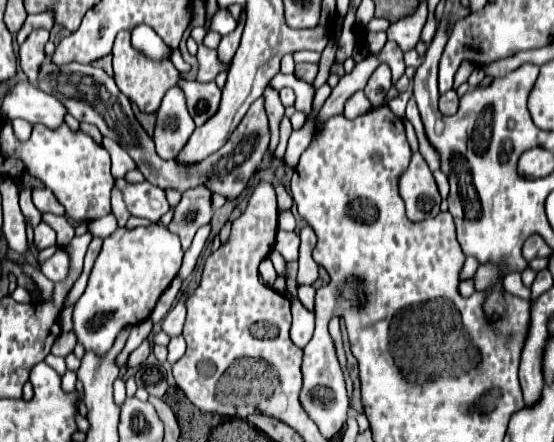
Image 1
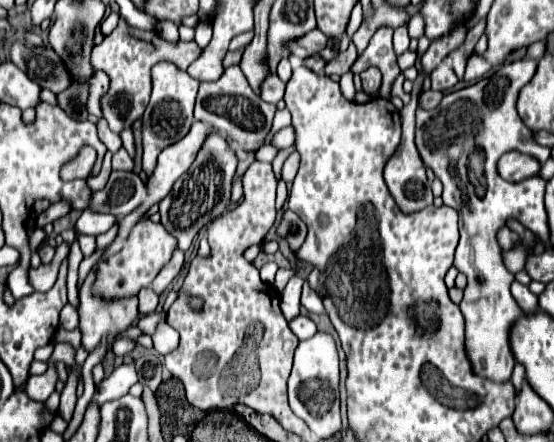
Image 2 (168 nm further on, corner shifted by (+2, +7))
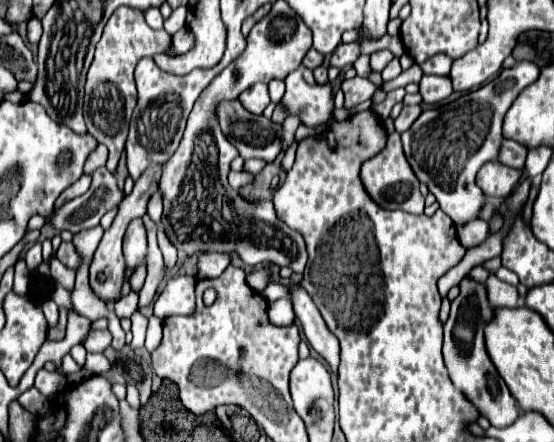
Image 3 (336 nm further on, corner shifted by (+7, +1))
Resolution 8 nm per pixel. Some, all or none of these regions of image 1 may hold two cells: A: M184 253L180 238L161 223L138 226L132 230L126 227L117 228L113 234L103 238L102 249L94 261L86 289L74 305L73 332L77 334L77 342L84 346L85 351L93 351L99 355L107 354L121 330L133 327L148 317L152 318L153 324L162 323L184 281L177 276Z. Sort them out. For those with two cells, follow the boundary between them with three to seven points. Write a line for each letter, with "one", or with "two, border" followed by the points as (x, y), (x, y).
A: two, border (176, 274), (161, 292), (151, 310), (151, 316)

